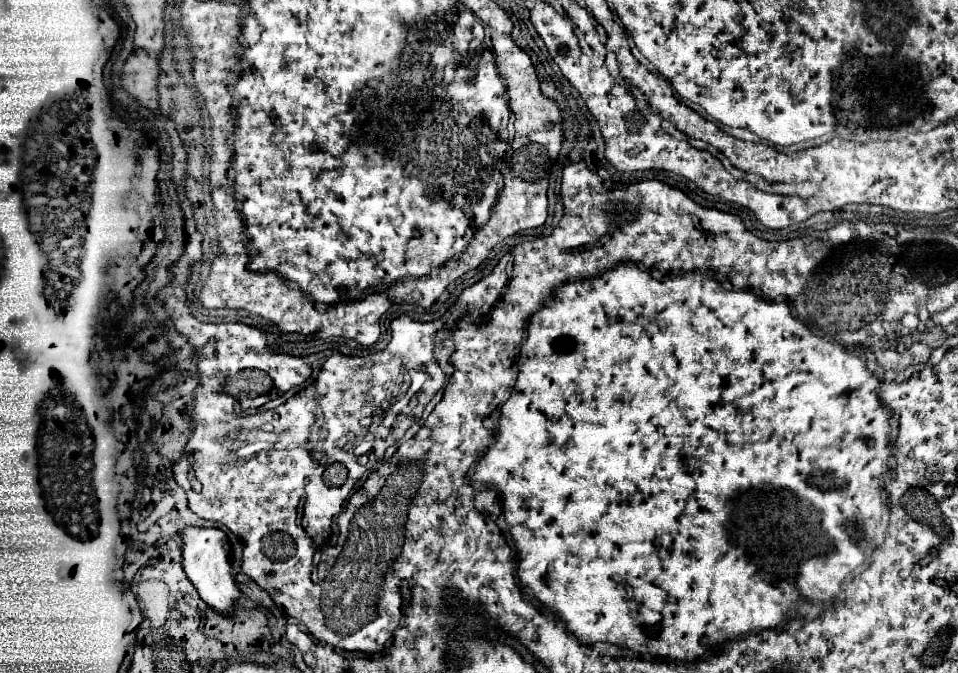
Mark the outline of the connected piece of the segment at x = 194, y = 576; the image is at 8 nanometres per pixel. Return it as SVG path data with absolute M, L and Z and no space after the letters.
M188 526L180 534L182 538L182 556L184 556L184 570L192 584L196 586L200 598L218 614L232 614L238 606L240 598L240 586L236 586L236 578L232 574L230 564L230 542L222 530L210 530L210 528L194 528Z

